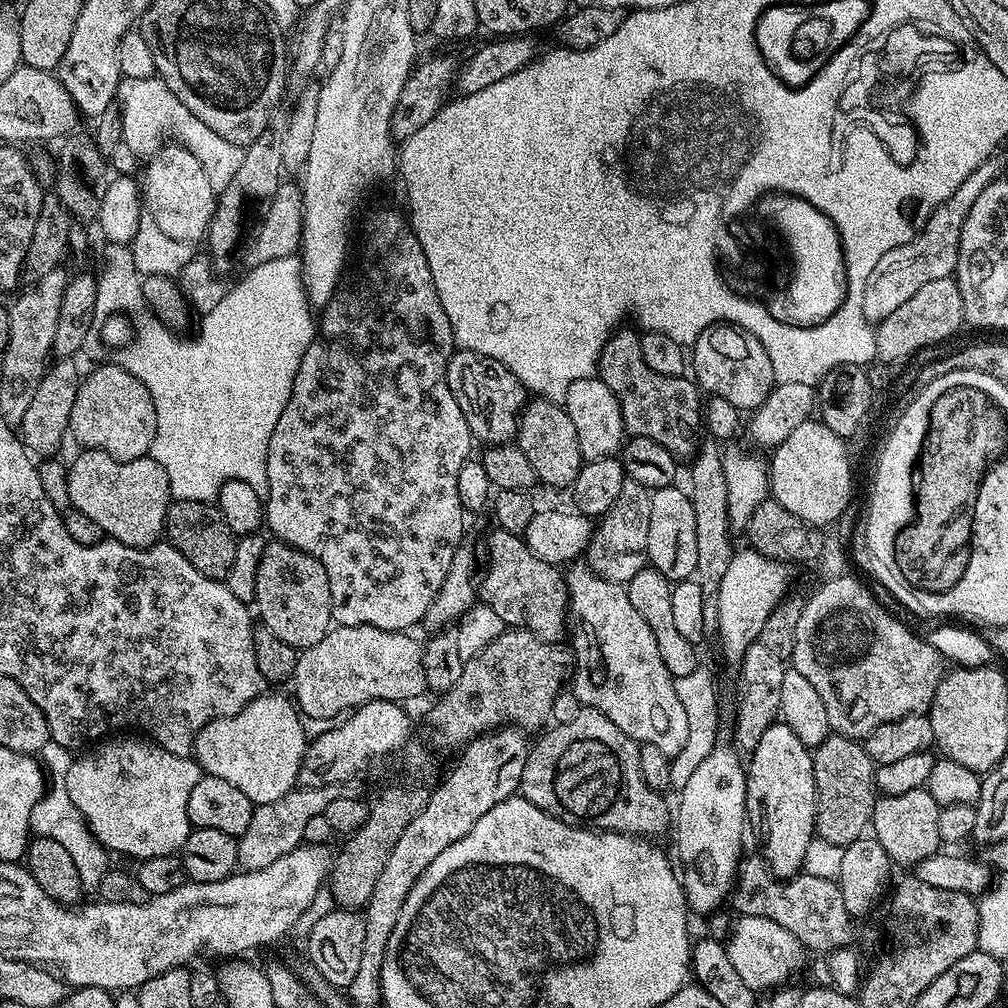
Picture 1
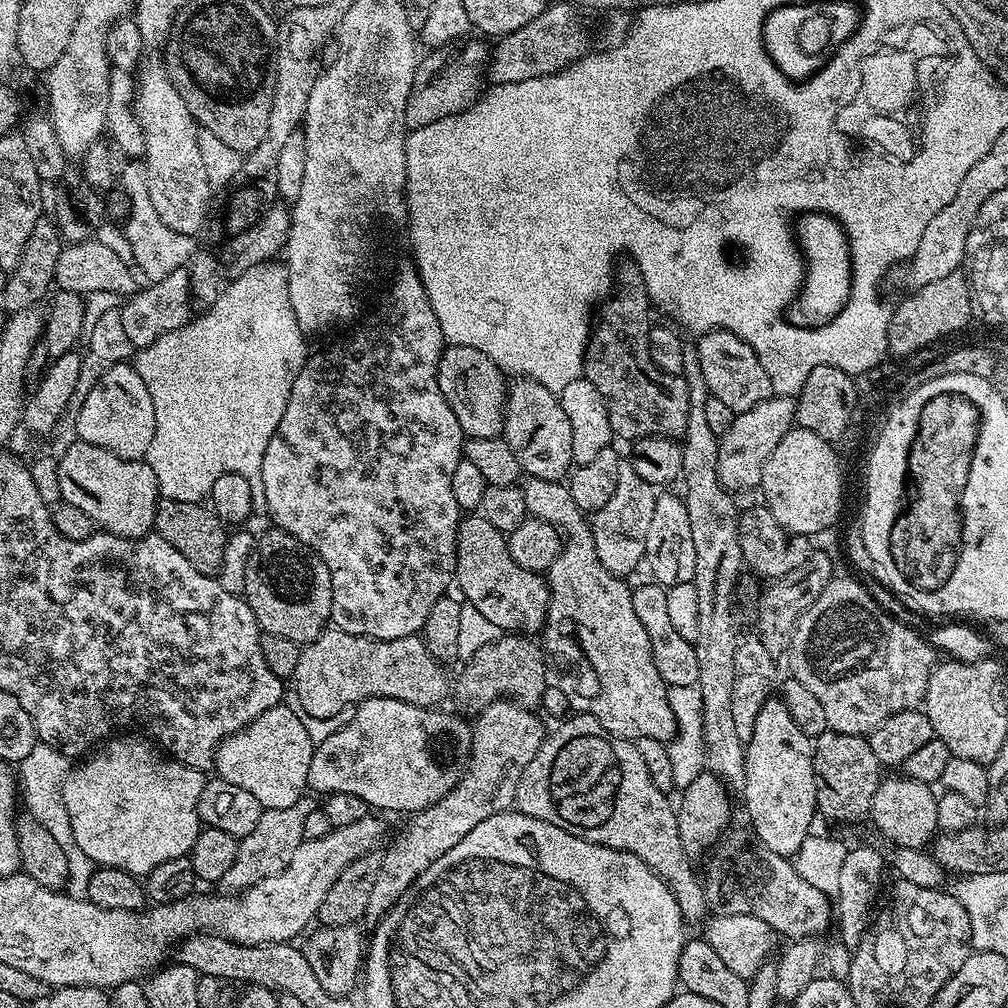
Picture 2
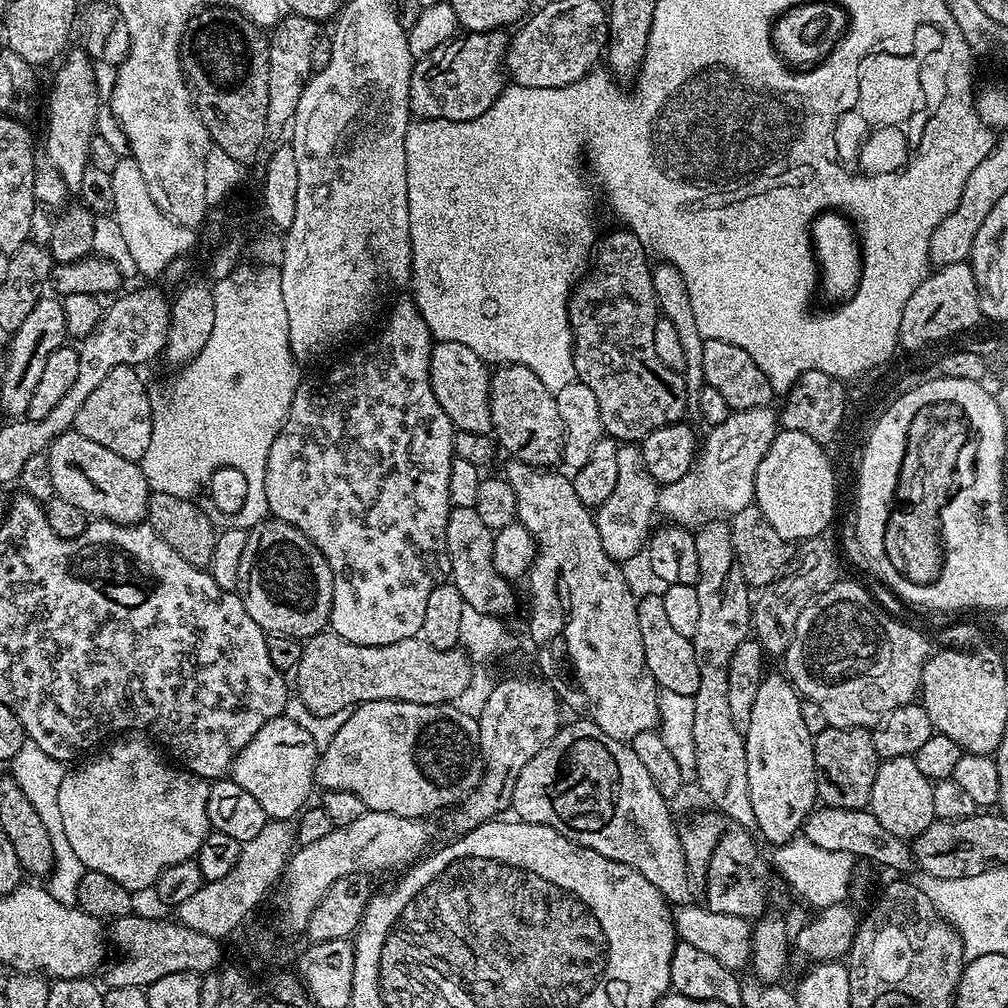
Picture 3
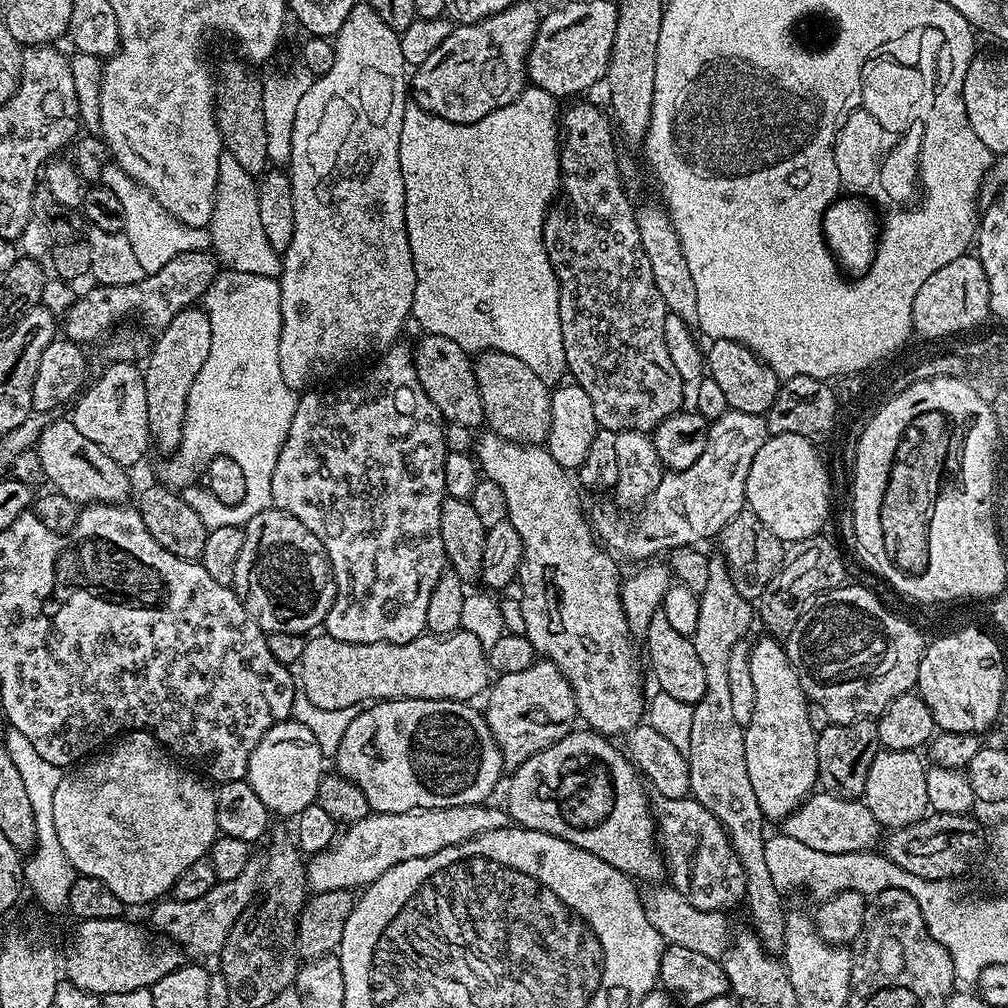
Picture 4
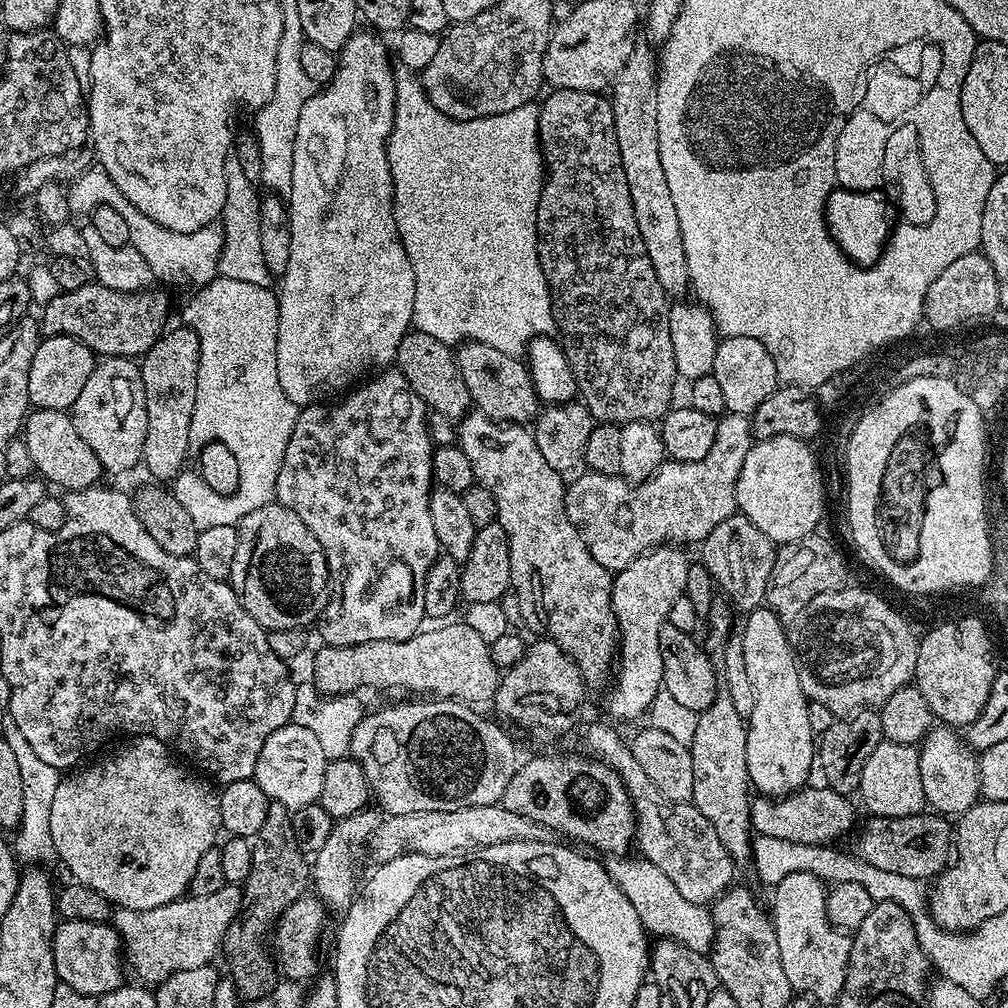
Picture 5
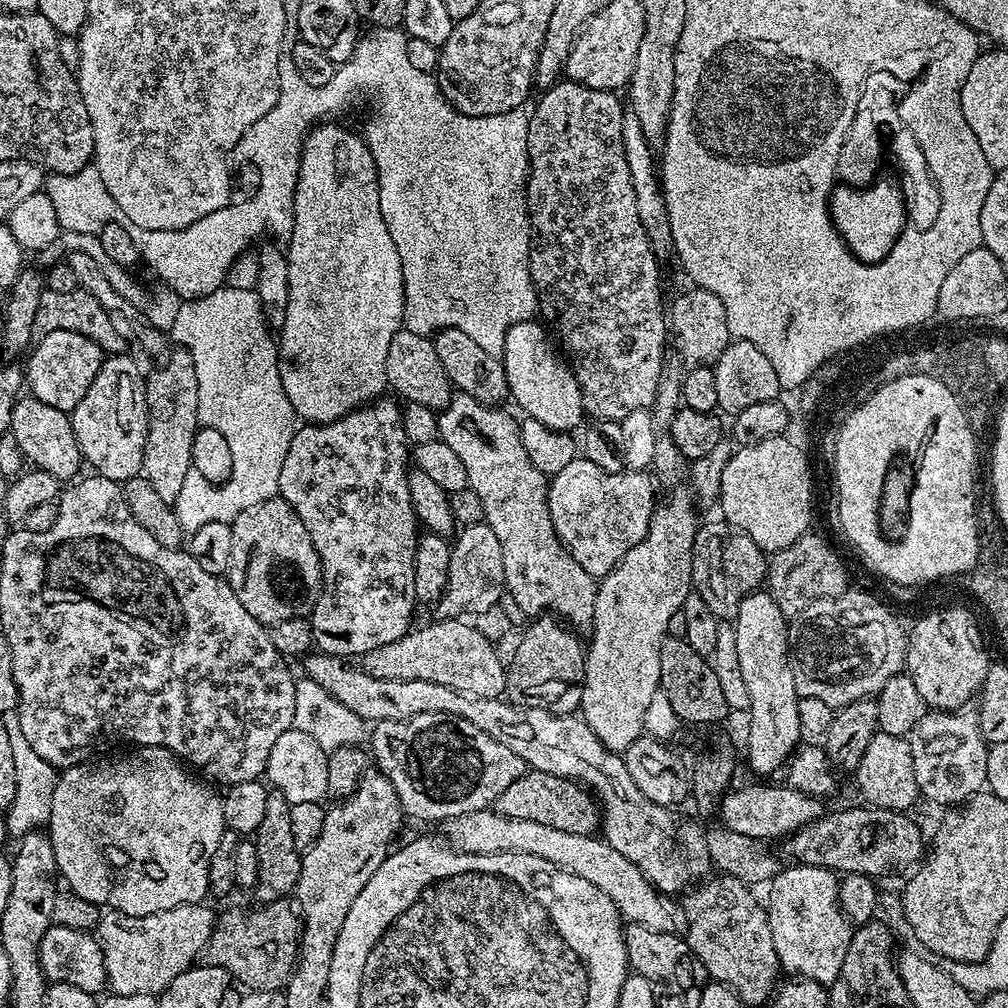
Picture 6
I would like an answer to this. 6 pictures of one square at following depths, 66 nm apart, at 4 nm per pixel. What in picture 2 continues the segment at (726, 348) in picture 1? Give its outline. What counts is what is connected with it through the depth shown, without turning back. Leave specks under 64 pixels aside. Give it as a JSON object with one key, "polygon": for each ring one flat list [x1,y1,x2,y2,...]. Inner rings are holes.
{"polygon":[[723,330,705,332,694,345,701,358,708,395,718,398,725,406,730,406,734,414,750,410,758,406,758,402,766,402,774,395,770,374,766,374,758,354,738,334]]}

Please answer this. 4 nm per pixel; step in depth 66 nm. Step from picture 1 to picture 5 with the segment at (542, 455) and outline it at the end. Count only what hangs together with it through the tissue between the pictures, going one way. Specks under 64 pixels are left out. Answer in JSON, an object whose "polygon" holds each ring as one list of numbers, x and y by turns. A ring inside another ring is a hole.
{"polygon":[[473,340,463,341,455,349,454,355,458,370,462,374,462,382,466,382,466,390,470,390,475,411,500,424,527,425,535,421,541,411,542,401,536,395,532,374,523,359]]}

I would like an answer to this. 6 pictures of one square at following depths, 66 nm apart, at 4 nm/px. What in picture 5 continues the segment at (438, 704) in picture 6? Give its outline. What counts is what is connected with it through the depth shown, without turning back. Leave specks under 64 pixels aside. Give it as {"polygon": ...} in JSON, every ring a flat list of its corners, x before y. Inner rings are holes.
{"polygon":[[592,724,584,732,584,744,595,759,611,766,622,778,628,796,632,800,632,813,636,815,635,847,640,847,639,855,645,860,654,862,686,902,711,905,722,893,733,887,732,875,738,871,730,854,722,846,714,826,702,818,702,814,691,802,673,804,662,802,660,791,650,782,642,766,634,759,631,747,620,741,620,736,604,724]]}

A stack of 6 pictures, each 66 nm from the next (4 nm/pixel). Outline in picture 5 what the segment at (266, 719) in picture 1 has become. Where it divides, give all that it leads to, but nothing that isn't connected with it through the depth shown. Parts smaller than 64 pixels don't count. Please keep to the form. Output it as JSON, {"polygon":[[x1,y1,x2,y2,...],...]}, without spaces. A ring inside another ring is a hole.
{"polygon":[[289,722,274,730,270,738,266,738,266,746,262,746,262,754,258,754,254,779,258,786,262,786,271,803,295,810,319,801,322,794,322,774,328,762,328,757,322,754,318,738,314,738,310,730]]}

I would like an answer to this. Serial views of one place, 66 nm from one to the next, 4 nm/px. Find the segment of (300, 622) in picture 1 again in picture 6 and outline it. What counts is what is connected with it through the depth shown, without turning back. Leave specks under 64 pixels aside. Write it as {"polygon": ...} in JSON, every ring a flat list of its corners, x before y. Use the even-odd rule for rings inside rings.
{"polygon":[[273,498,242,510,231,517,230,523,234,534,234,554,230,554,226,579,234,594,238,594,238,602,242,602,242,606,250,610,254,619,265,626,286,622,286,618,311,617,320,597,320,589,324,586,324,571,318,550,314,550,314,542,306,526,302,526,302,518,298,518,298,514,286,501]]}

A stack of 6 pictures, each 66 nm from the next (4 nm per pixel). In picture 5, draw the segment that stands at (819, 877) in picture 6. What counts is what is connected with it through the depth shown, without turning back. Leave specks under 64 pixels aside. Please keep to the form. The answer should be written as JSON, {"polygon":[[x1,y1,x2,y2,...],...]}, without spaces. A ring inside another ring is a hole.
{"polygon":[[799,872,798,874,789,874,787,878,782,878,782,882,775,884,771,892,770,917,778,934,778,958,782,958,782,971,786,974,786,978,790,978,793,993,814,1000,820,1006,824,1006,824,1004,835,1005,840,992,844,989,844,979,846,978,848,959,852,949,852,936,835,928,830,922,826,910,828,888,824,881,814,874]]}

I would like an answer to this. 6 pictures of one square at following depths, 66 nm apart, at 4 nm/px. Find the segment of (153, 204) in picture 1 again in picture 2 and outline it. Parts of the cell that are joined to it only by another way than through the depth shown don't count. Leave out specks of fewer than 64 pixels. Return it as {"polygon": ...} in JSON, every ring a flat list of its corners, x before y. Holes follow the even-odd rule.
{"polygon":[[145,59,138,69,134,115,144,132,145,152,142,159,149,168,150,197,158,210,158,218,162,218,170,230,195,237,195,232,205,227,210,215,208,199,214,195,214,189,207,181,202,164,198,125,159,59]]}

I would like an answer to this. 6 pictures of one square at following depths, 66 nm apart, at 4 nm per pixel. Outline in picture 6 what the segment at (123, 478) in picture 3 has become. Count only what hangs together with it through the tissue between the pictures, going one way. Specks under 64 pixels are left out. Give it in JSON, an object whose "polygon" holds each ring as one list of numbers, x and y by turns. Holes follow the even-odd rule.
{"polygon":[[31,394,17,399,12,411,10,435,18,438,18,446,22,446,22,454,29,465,35,466,41,472,54,474,54,478,58,478,61,482,71,481,77,475,75,472,79,470,80,464,82,468,80,447,72,429,69,413,54,410,54,406,38,402,38,398,34,398]]}

